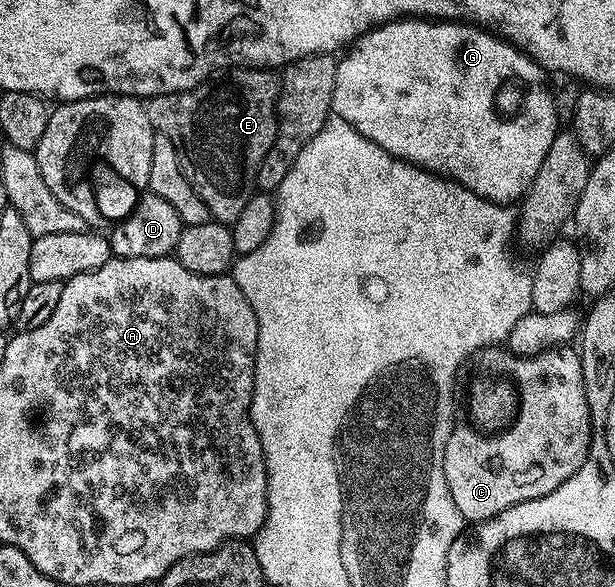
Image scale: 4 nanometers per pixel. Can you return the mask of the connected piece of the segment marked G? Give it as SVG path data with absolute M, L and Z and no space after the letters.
M433 19L387 21L386 24L369 29L366 34L359 37L337 58L337 62L332 102L333 116L344 119L353 129L360 131L360 135L384 147L384 151L399 157L401 161L416 165L420 169L427 169L429 173L436 173L447 181L454 181L468 191L497 205L510 207L521 202L526 196L532 179L536 179L536 171L540 171L540 163L544 163L544 155L548 147L552 147L552 139L560 131L560 122L554 106L554 94L544 76L542 66L534 58L526 56L521 49L515 49L509 41L503 41L501 37L477 25Z

